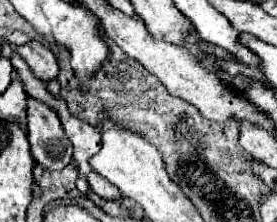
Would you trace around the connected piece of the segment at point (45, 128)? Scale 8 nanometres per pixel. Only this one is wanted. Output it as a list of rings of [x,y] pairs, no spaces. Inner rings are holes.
[[[28,96],[26,110],[28,124],[28,142],[36,162],[40,162],[48,170],[62,170],[72,160],[72,144],[66,138],[58,114]]]

